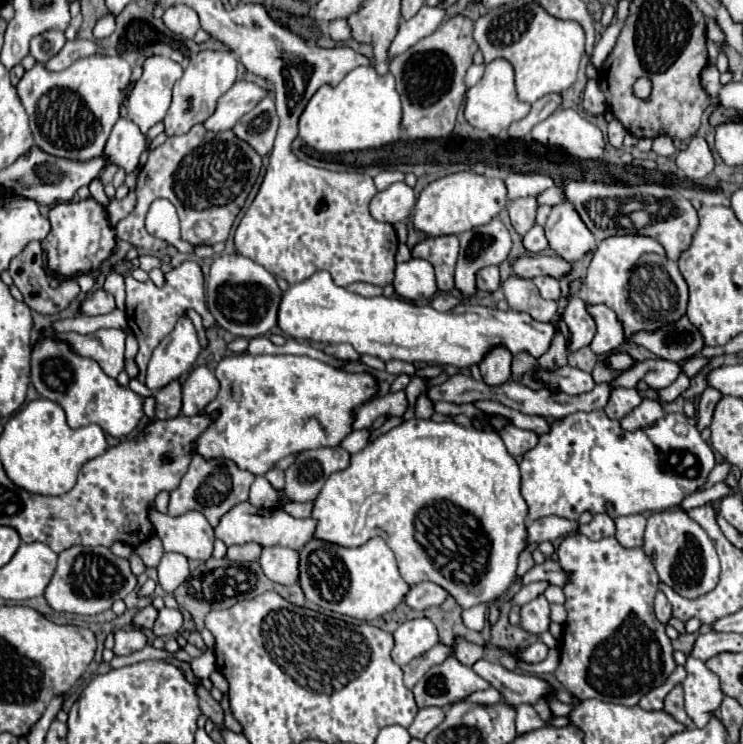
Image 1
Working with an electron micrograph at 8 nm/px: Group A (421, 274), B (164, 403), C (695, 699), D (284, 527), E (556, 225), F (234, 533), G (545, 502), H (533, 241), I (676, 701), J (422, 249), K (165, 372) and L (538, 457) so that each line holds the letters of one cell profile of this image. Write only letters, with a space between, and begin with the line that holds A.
A
B
C
D F
E
G L
H
I
J
K

